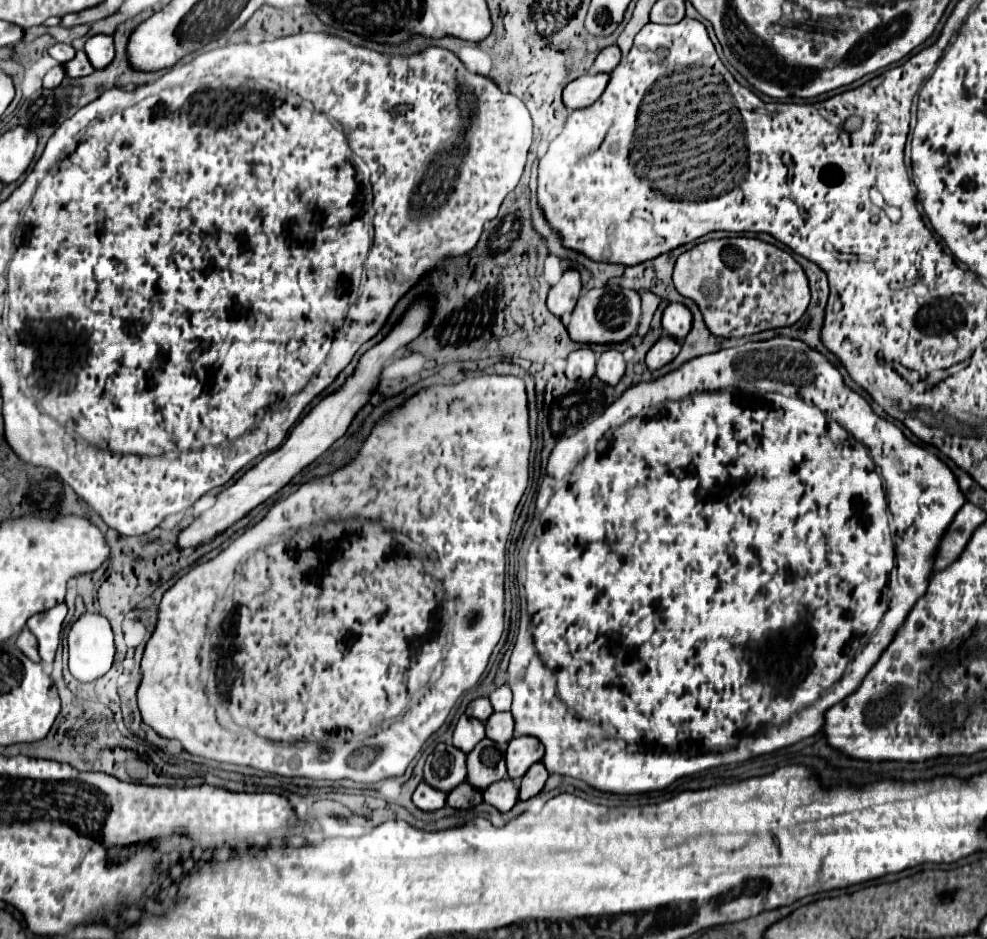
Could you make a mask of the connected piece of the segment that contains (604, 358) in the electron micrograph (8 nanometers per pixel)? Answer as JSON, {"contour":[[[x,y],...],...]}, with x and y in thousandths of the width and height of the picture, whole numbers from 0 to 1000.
{"contour":[[[618,370],[608,378],[606,389],[604,389],[604,399],[616,410],[624,410],[628,401],[632,399],[632,393],[634,393],[634,387],[630,382],[630,376]]]}

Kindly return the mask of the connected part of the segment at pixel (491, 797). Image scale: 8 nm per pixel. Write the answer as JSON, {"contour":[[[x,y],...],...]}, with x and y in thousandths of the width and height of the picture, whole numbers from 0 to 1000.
{"contour":[[[513,827],[511,832],[503,832],[494,840],[490,840],[490,853],[507,864],[517,864],[525,853],[525,838],[517,827]]]}

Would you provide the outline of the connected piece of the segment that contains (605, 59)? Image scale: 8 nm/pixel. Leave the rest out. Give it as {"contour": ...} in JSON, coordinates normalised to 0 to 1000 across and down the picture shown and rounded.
{"contour":[[[620,48],[620,50],[614,50],[606,56],[598,78],[618,78],[622,76],[622,71],[628,67],[628,52],[626,48]]]}

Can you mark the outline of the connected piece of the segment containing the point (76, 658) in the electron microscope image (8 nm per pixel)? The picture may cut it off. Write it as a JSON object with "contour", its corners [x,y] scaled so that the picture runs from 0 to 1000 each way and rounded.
{"contour":[[[85,653],[71,670],[69,691],[69,710],[75,723],[91,727],[105,721],[111,715],[116,700],[116,676],[109,659]]]}

